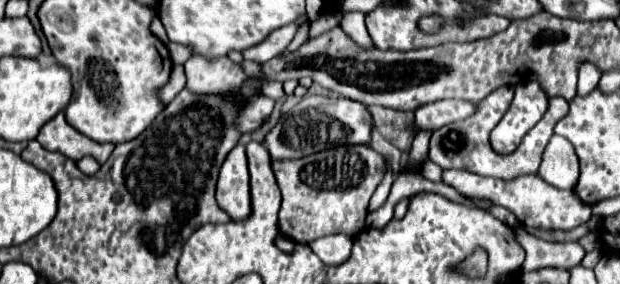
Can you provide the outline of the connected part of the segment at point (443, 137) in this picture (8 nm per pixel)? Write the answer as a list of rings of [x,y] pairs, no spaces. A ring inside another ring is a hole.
[[[510,85],[496,88],[490,96],[486,96],[486,100],[482,100],[478,104],[476,114],[472,114],[466,120],[460,120],[460,122],[454,122],[454,124],[434,130],[434,134],[430,138],[430,160],[438,162],[438,166],[442,166],[442,168],[468,170],[468,172],[474,172],[480,176],[492,176],[492,178],[500,178],[500,180],[512,180],[518,176],[536,174],[540,160],[542,160],[542,152],[554,134],[554,124],[558,124],[558,120],[562,120],[562,116],[566,116],[566,112],[568,112],[568,102],[564,98],[550,98],[548,112],[526,134],[520,148],[514,154],[498,156],[490,146],[490,132],[494,130],[494,124],[498,124],[502,120],[504,112],[508,110],[514,97],[514,91],[514,86]]]

